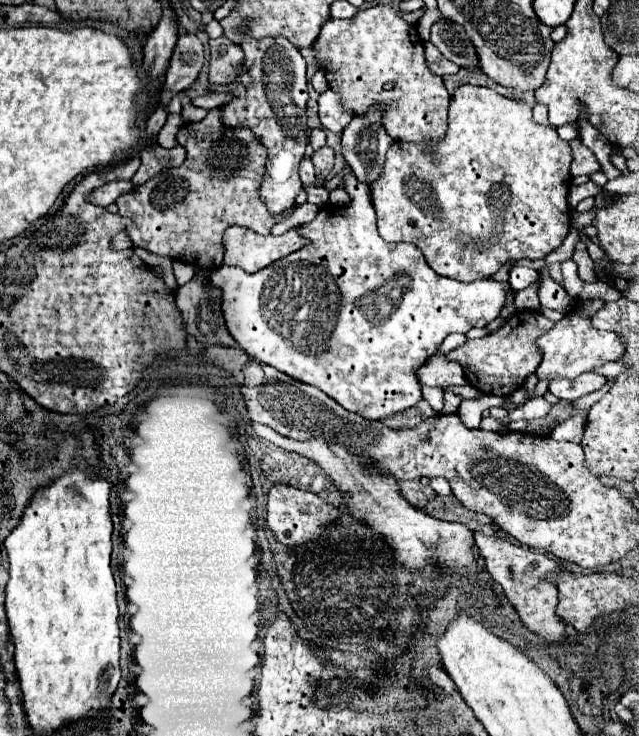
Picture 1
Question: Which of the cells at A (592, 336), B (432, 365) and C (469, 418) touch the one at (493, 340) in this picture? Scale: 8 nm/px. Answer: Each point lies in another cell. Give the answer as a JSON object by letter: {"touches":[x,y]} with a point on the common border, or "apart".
{"A":{"touches":[537,346]},"B":{"touches":[460,366]},"C":{"touches":[494,395]}}

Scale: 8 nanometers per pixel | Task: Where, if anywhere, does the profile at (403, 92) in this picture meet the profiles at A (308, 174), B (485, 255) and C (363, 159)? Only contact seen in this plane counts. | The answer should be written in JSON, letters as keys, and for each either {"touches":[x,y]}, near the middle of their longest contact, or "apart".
{"A":"apart","B":{"touches":[447,120]},"C":{"touches":[385,128]}}

